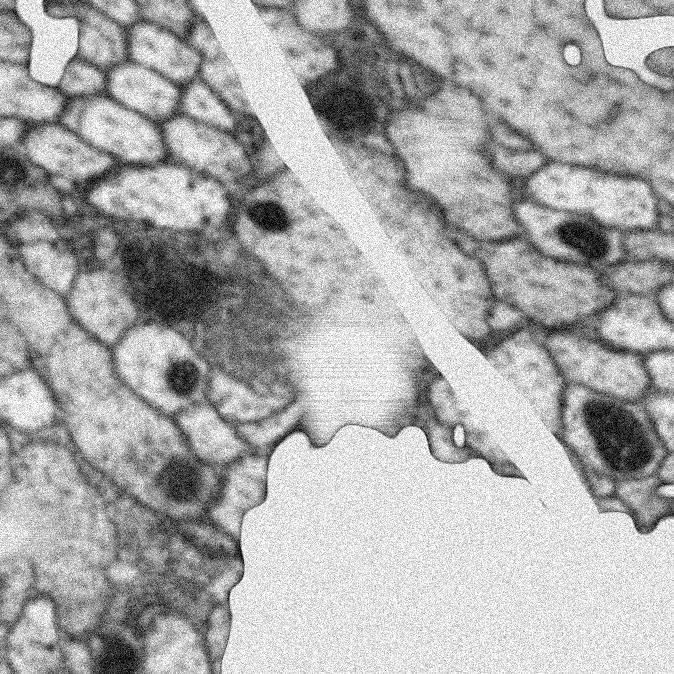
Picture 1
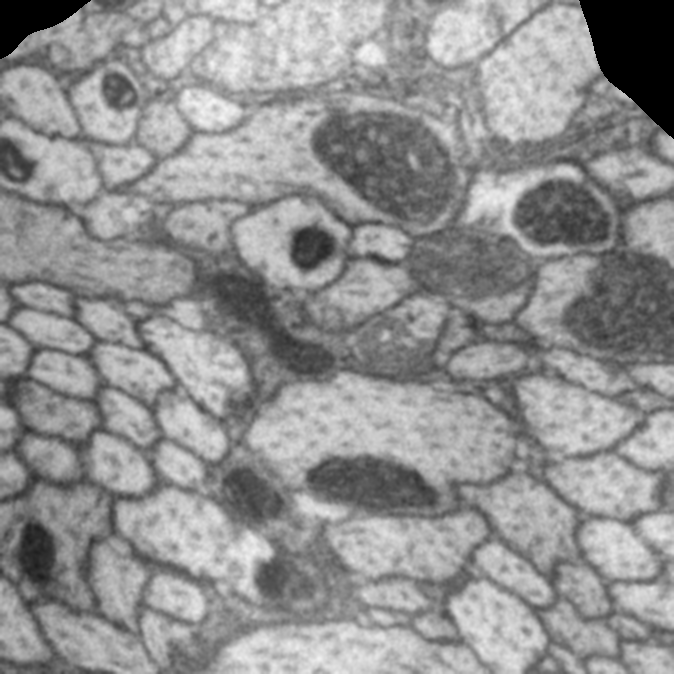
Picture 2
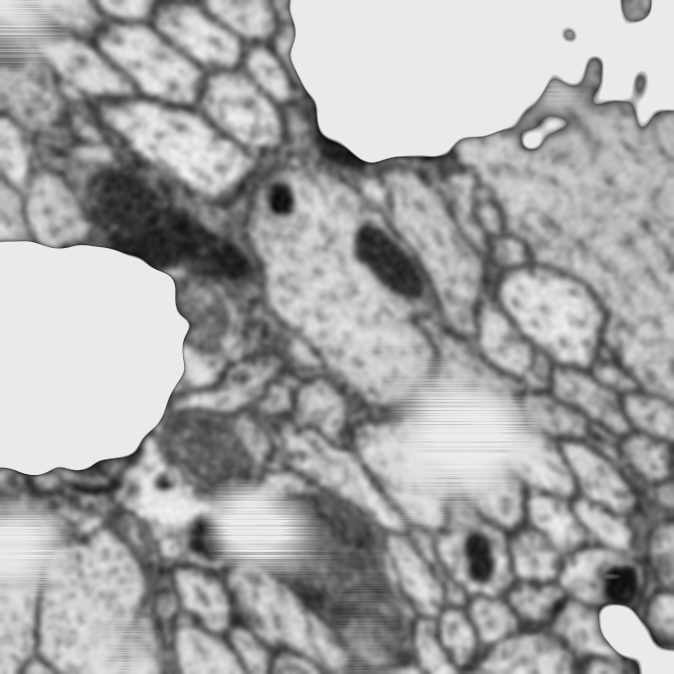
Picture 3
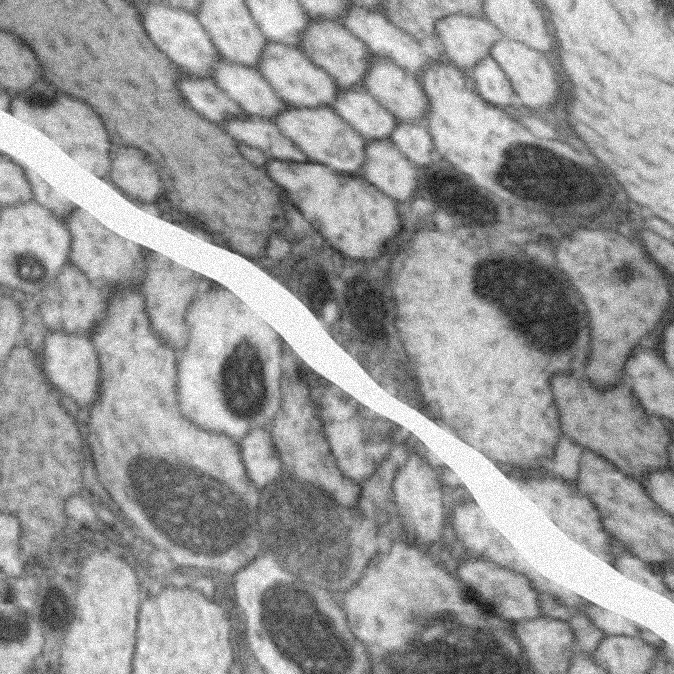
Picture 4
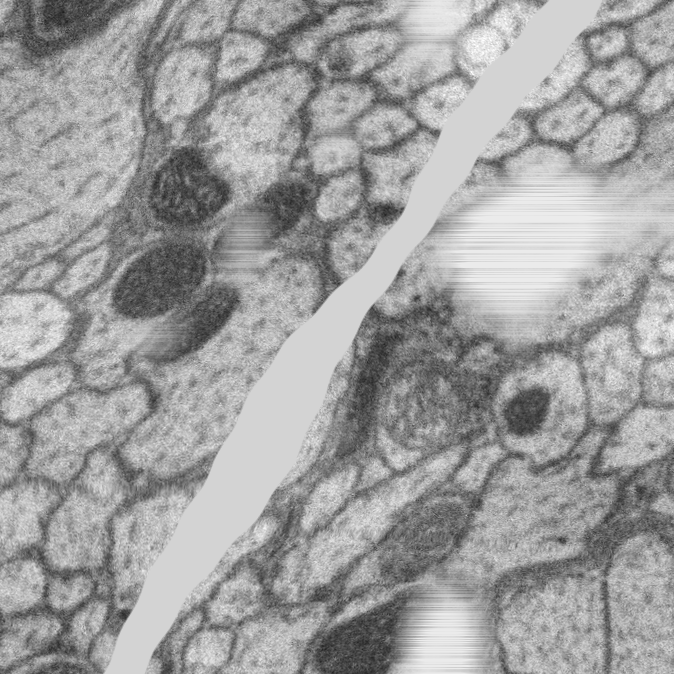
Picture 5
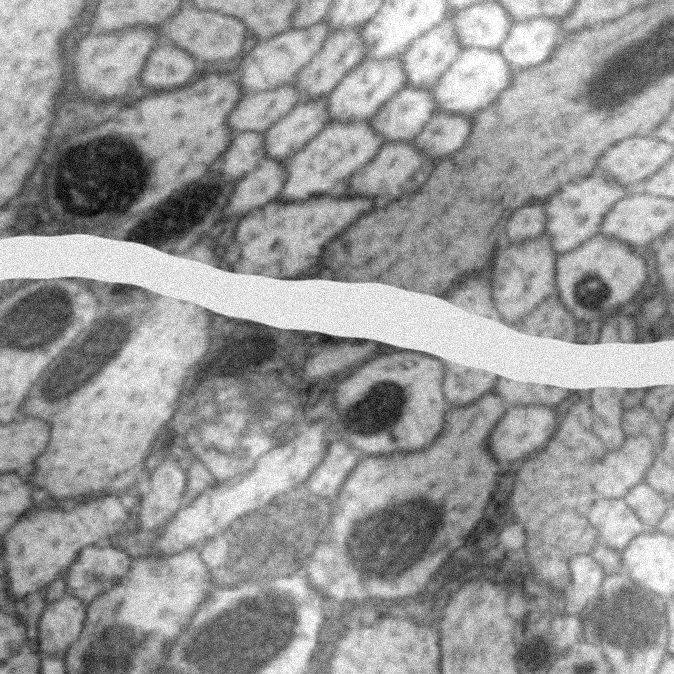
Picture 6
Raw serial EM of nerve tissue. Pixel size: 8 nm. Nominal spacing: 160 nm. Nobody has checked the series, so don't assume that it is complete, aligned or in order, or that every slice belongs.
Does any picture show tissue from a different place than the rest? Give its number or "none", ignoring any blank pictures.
none

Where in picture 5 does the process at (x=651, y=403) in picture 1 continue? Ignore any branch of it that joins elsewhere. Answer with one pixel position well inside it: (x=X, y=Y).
(x=65, y=595)

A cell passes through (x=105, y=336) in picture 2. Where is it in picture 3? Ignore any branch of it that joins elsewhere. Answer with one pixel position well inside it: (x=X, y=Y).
(x=72, y=62)

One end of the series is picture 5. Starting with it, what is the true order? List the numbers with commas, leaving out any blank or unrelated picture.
5, 6, 4, 2, 3, 1

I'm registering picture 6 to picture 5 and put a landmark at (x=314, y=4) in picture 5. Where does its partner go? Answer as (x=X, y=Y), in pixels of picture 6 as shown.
(x=221, y=30)

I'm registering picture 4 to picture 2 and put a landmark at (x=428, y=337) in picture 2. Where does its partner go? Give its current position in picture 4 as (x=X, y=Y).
(x=361, y=438)

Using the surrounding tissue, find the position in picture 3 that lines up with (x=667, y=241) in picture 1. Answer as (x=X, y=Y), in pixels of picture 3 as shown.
(x=568, y=374)

